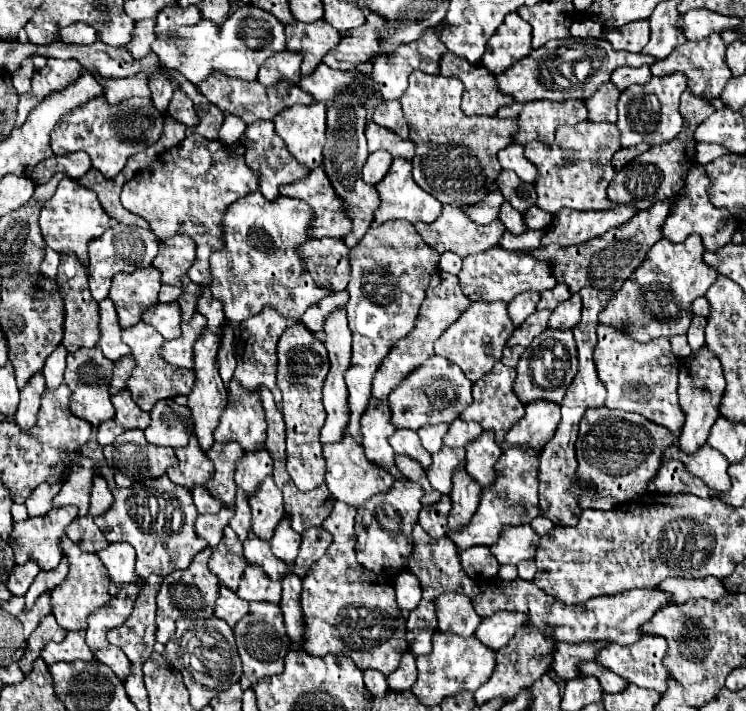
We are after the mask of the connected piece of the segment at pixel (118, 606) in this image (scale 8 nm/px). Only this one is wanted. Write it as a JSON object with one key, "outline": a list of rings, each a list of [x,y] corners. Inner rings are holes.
{"outline":[[[143,580],[125,584],[125,586],[117,586],[117,584],[111,582],[111,588],[109,588],[111,600],[109,600],[109,604],[95,610],[87,618],[87,624],[89,624],[87,626],[87,644],[89,644],[89,648],[109,646],[107,632],[111,628],[121,626],[129,618],[129,614],[133,610],[133,602],[135,602],[141,586],[143,586]]]}

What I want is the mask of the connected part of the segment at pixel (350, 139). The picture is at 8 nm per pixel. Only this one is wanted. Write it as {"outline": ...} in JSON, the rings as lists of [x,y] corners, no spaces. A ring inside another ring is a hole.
{"outline":[[[343,90],[333,98],[333,102],[327,106],[327,142],[325,142],[325,158],[323,158],[323,170],[331,180],[331,186],[335,188],[335,194],[345,200],[345,212],[349,214],[353,228],[343,238],[347,246],[357,246],[361,236],[367,232],[367,228],[373,224],[373,212],[379,204],[377,192],[373,186],[365,184],[361,178],[361,168],[369,156],[367,140],[365,140],[365,122],[367,122],[367,108],[363,104],[365,98],[359,94],[353,94],[353,90]]]}

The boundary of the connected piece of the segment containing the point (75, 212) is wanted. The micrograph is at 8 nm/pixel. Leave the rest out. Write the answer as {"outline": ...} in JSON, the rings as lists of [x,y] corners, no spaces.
{"outline":[[[63,178],[59,182],[57,192],[53,194],[53,198],[47,200],[45,206],[41,208],[39,228],[41,228],[43,240],[45,240],[45,244],[49,248],[53,248],[55,252],[67,248],[79,258],[79,262],[83,266],[87,266],[87,262],[89,262],[87,244],[93,238],[101,236],[109,228],[109,214],[105,214],[103,206],[99,206],[99,198],[97,198],[97,194],[91,188],[79,184],[77,180]]]}

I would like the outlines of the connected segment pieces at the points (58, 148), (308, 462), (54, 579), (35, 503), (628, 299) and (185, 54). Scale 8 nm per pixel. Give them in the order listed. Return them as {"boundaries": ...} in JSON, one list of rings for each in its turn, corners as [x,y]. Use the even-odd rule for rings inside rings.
{"boundaries":[[[[105,96],[91,98],[87,104],[73,108],[61,122],[53,128],[51,150],[53,154],[69,154],[75,150],[85,150],[91,158],[91,166],[99,170],[105,178],[115,178],[123,168],[129,156],[149,148],[157,138],[161,138],[165,114],[157,110],[153,118],[153,100],[151,98],[125,98],[117,106],[109,106]]],[[[295,322],[279,338],[277,354],[279,354],[277,384],[283,392],[281,412],[287,424],[287,472],[301,492],[309,492],[315,490],[325,480],[325,458],[321,454],[319,432],[321,426],[325,424],[321,388],[329,372],[327,350],[321,344],[321,340],[317,340],[315,334],[305,328],[303,322]]],[[[63,558],[59,562],[59,566],[55,570],[49,570],[49,572],[39,572],[37,578],[33,580],[29,592],[25,594],[25,606],[33,606],[33,602],[43,594],[43,592],[49,592],[53,590],[55,586],[59,586],[63,580],[65,580],[65,574],[69,570],[69,560]]],[[[41,484],[37,486],[37,490],[33,490],[31,498],[25,502],[29,516],[45,516],[49,510],[53,510],[53,496],[57,496],[57,492],[61,490],[61,484]]],[[[691,234],[685,242],[673,244],[669,240],[659,240],[649,252],[641,266],[631,274],[631,278],[623,284],[619,292],[615,292],[613,300],[599,314],[603,324],[631,324],[631,336],[639,342],[649,342],[653,338],[677,336],[685,334],[693,310],[691,304],[695,298],[703,296],[709,286],[717,280],[717,272],[703,262],[703,242],[697,234]]],[[[255,6],[237,8],[223,24],[201,20],[193,26],[167,32],[165,36],[167,38],[155,38],[151,46],[153,54],[157,54],[161,62],[161,68],[177,70],[193,84],[205,80],[213,72],[243,80],[255,80],[259,66],[269,56],[285,50],[285,26],[277,18],[273,18],[273,14]]]]}

